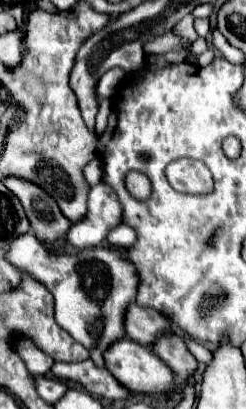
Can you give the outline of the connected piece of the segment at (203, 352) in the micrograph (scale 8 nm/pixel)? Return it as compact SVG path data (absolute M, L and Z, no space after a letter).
M187 341L187 347L189 347L189 351L195 355L195 359L199 359L199 363L203 363L203 365L209 365L209 363L213 361L213 353L211 353L207 347L203 347L201 343Z

